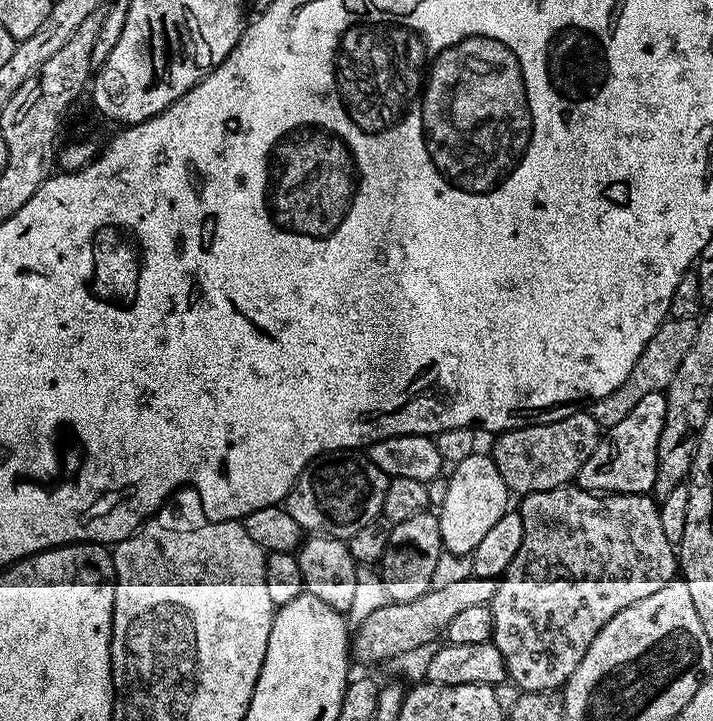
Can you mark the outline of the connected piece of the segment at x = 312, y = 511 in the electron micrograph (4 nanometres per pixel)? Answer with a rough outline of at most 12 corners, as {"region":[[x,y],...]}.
{"region":[[359,451],[304,467],[286,510],[347,541],[383,513],[389,479]]}

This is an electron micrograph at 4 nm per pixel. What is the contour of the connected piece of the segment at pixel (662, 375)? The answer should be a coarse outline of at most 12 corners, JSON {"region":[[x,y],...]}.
{"region":[[665,319],[618,390],[591,405],[607,430],[646,394],[664,392],[695,319]]}

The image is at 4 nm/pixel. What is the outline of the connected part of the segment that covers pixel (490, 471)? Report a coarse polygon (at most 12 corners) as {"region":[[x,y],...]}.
{"region":[[491,455],[462,458],[438,508],[447,555],[468,558],[509,511]]}

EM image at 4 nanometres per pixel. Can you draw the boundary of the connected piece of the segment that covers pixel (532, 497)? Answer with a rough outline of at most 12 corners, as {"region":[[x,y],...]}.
{"region":[[648,494],[521,500],[491,643],[556,692],[614,614],[677,579]]}

